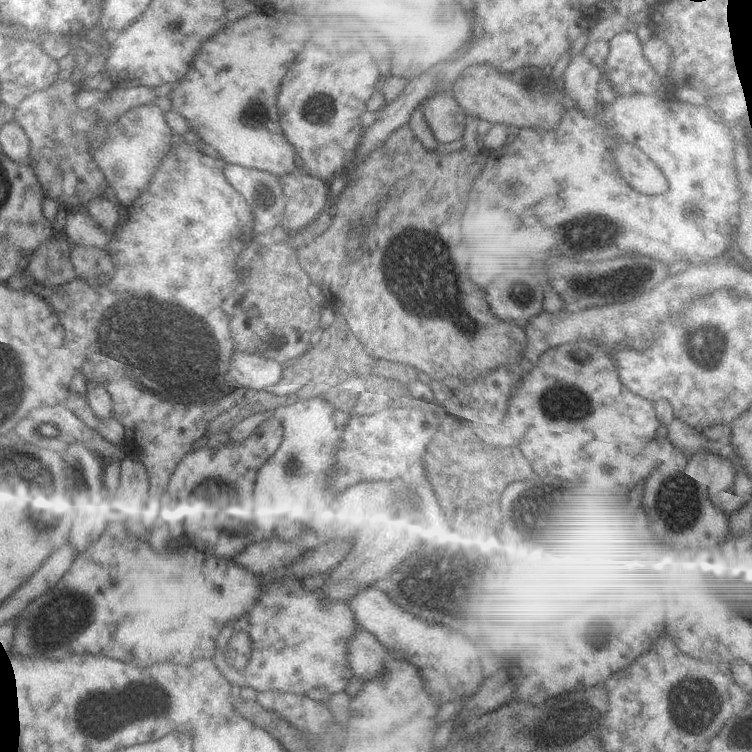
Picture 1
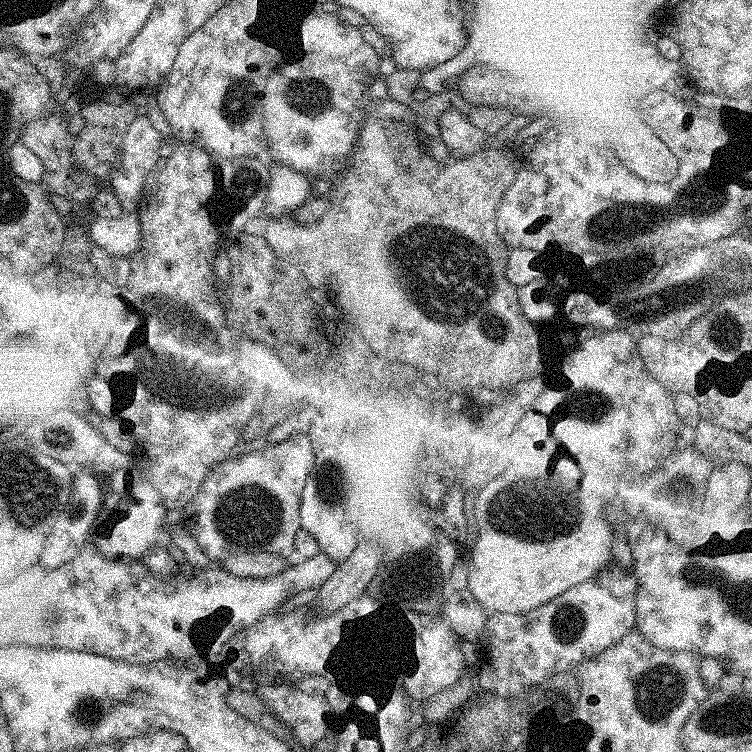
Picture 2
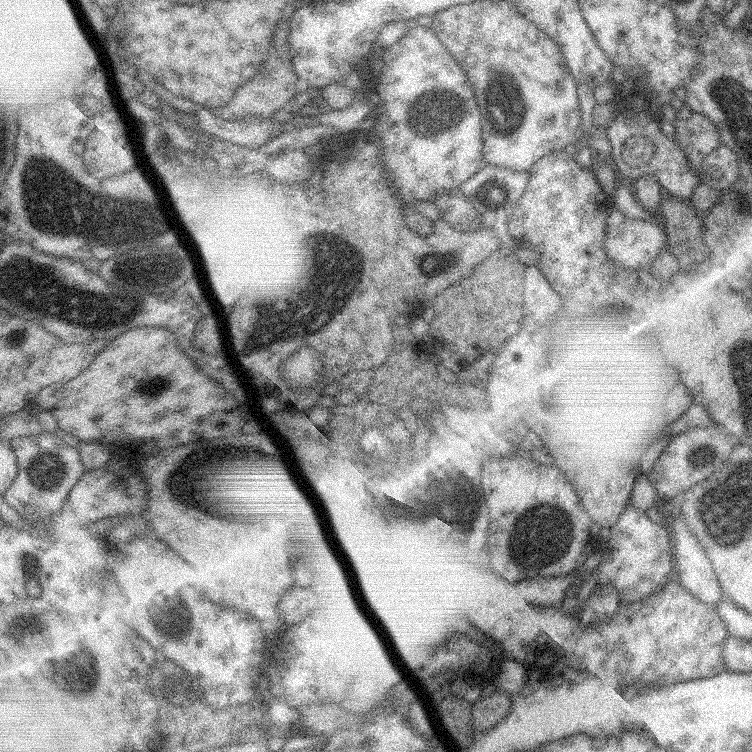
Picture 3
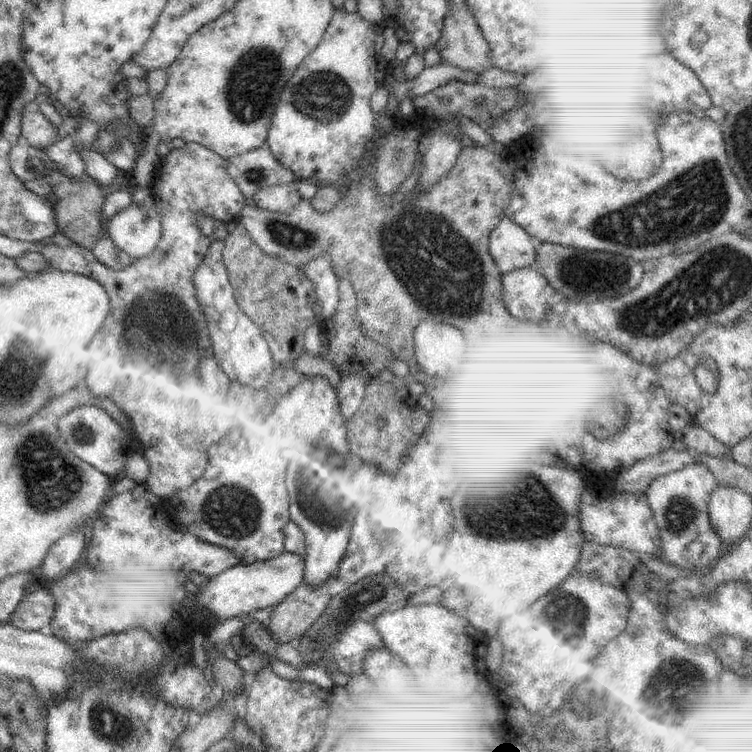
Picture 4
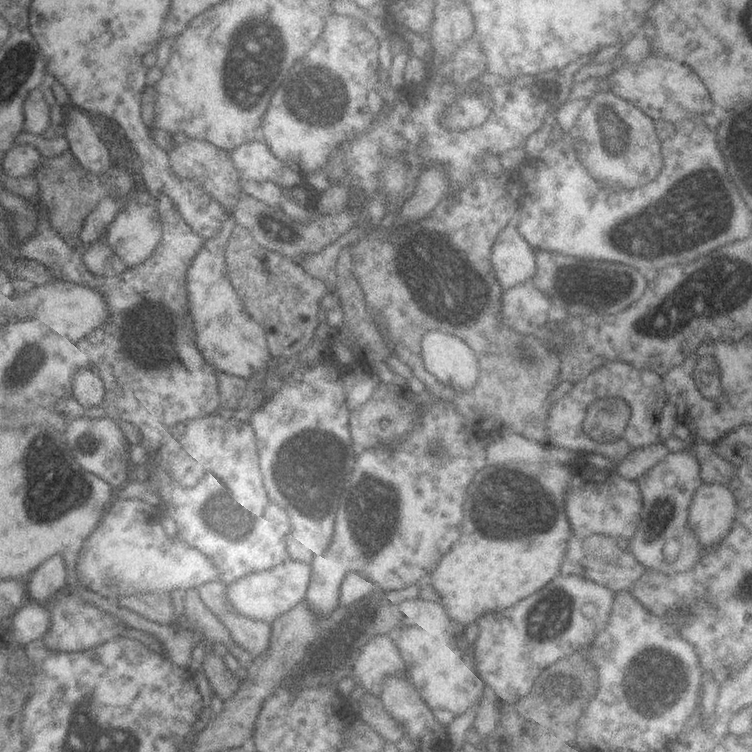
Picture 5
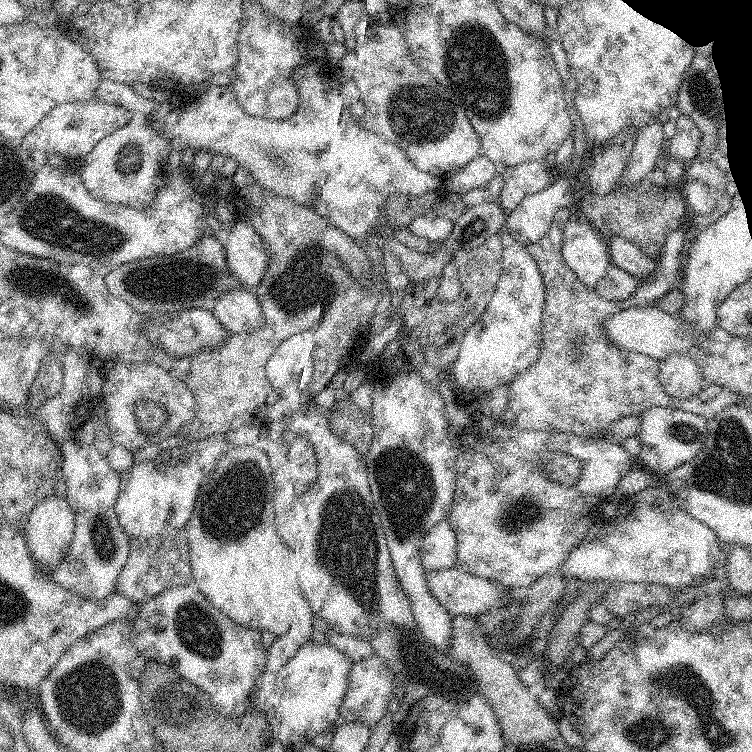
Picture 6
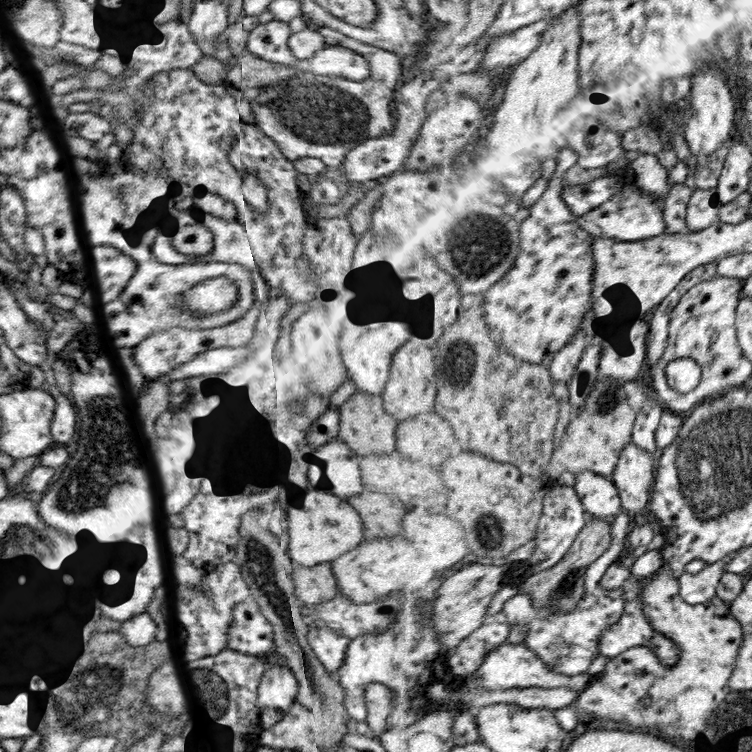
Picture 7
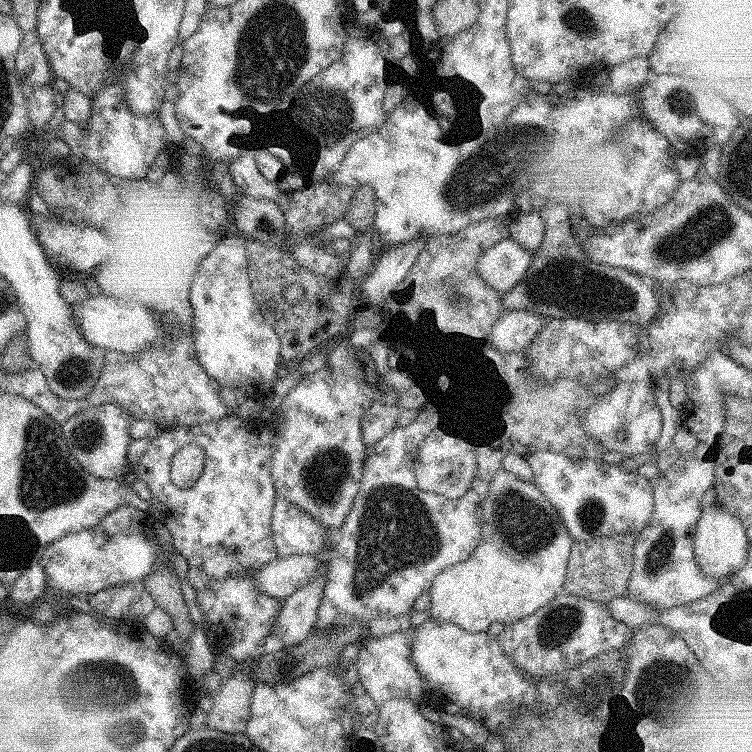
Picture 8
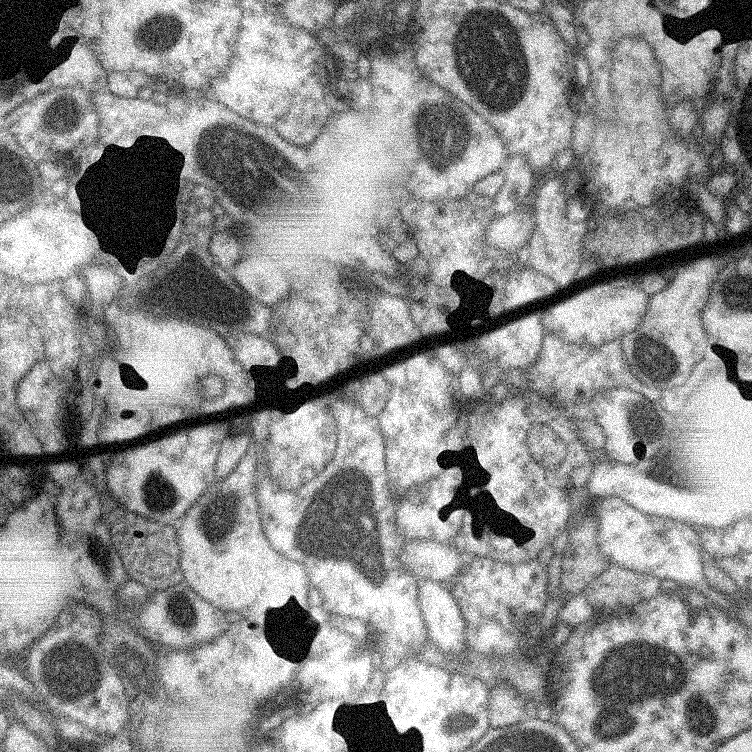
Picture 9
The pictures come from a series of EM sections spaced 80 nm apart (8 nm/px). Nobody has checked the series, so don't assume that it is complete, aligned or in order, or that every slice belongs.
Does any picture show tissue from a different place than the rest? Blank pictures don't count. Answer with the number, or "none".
7

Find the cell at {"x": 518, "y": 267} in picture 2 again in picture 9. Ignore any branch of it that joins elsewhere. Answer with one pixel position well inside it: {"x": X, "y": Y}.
{"x": 260, "y": 276}

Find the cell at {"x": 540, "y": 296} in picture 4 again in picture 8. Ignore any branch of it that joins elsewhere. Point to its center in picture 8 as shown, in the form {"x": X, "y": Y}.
{"x": 513, "y": 331}

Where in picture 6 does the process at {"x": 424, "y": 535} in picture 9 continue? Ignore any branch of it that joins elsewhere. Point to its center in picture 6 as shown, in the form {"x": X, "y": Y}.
{"x": 438, "y": 550}

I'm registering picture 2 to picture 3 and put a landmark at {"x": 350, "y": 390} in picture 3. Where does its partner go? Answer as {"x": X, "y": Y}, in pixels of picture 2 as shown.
{"x": 407, "y": 379}

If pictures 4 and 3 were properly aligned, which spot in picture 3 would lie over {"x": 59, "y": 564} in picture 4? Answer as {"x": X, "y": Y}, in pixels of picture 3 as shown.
{"x": 706, "y": 600}

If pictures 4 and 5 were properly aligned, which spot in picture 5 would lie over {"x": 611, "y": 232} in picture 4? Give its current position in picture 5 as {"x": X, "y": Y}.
{"x": 615, "y": 241}

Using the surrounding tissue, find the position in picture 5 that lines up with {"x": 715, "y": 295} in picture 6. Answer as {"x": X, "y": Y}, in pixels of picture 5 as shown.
{"x": 5, "y": 270}

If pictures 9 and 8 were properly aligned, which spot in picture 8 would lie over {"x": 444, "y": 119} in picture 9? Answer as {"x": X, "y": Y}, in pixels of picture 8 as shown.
{"x": 318, "y": 108}

